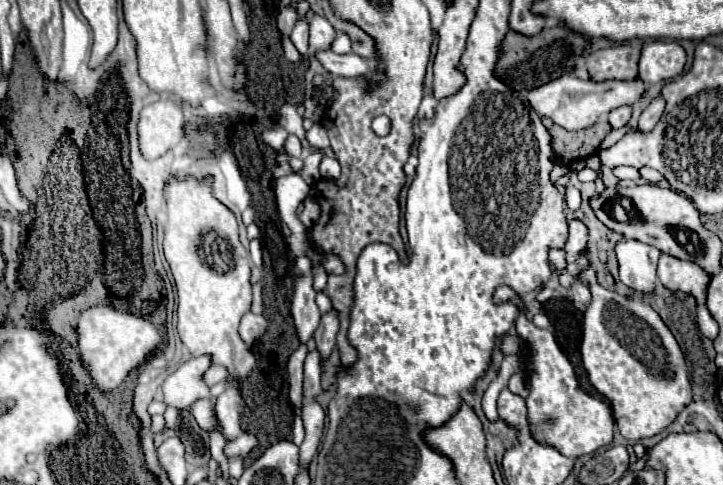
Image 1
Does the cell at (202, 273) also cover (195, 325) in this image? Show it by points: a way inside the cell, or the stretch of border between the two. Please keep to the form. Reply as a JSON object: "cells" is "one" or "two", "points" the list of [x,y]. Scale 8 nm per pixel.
{"cells":"one","points":[[204,299]]}

